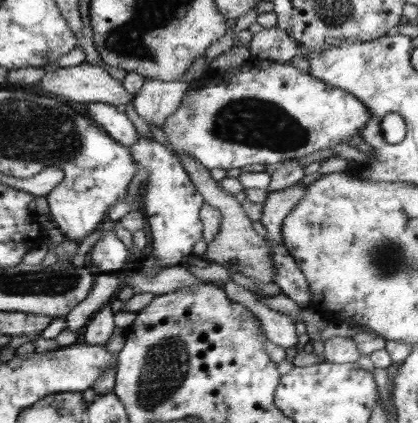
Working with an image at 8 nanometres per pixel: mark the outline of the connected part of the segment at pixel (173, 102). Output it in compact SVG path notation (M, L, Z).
M145 78L141 90L130 103L145 122L161 127L180 107L188 89L188 82L163 82Z

